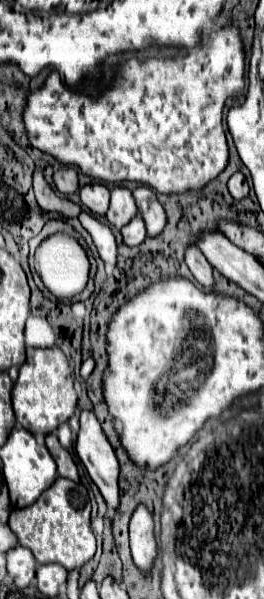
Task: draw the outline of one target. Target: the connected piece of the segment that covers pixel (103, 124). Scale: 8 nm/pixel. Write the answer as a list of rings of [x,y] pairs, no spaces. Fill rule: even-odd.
[[[228,22],[224,28],[216,30],[214,36],[204,46],[196,48],[195,53],[184,53],[175,59],[150,58],[144,61],[132,57],[117,70],[110,87],[104,92],[100,92],[98,100],[94,96],[90,98],[86,92],[78,92],[74,88],[68,88],[66,84],[62,84],[59,73],[52,70],[40,88],[28,90],[28,94],[26,94],[26,108],[22,112],[22,120],[24,120],[28,140],[34,148],[38,148],[44,154],[50,154],[60,164],[78,166],[82,170],[82,174],[86,174],[90,178],[96,178],[96,180],[116,182],[116,184],[118,182],[138,182],[138,184],[146,184],[146,186],[158,190],[160,194],[168,194],[168,196],[170,194],[184,194],[184,192],[190,192],[190,190],[200,190],[210,180],[214,180],[228,164],[228,144],[226,144],[226,132],[224,132],[224,126],[222,126],[222,110],[224,110],[224,106],[230,98],[240,96],[242,90],[244,90],[244,56],[246,54],[244,54],[244,44],[242,44],[242,38],[240,38],[240,30],[238,30],[236,24]]]

